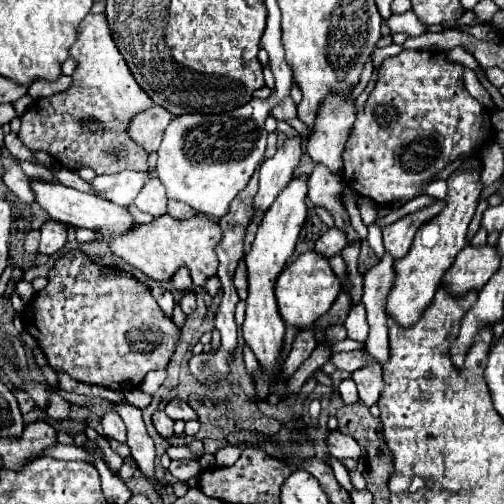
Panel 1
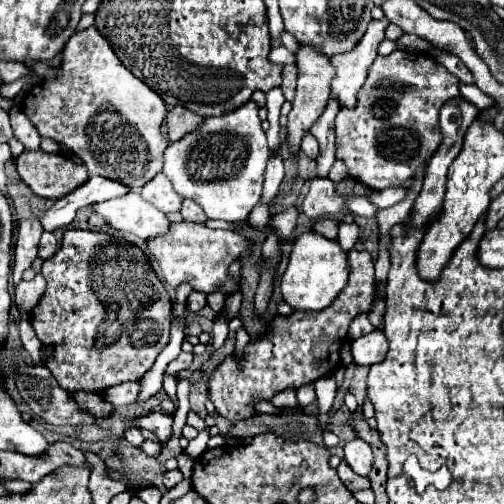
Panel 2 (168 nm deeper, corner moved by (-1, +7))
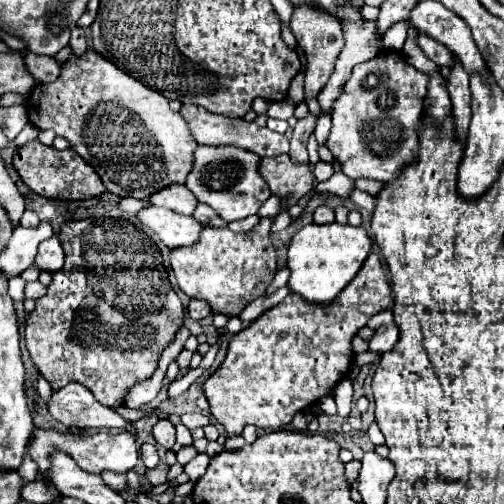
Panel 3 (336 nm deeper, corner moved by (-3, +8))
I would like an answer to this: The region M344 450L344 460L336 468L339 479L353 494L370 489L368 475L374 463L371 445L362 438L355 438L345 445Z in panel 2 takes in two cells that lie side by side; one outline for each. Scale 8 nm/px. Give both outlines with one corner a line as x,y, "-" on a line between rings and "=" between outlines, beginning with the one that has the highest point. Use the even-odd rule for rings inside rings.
355,438
344,447
344,461
360,477
368,478
373,467
374,453
371,445
362,438
=
341,460
341,464
337,466
336,471
339,479
341,479
345,487
353,494
355,494
356,491
371,488
369,478
360,477
357,475
357,473
349,468
349,464
344,460

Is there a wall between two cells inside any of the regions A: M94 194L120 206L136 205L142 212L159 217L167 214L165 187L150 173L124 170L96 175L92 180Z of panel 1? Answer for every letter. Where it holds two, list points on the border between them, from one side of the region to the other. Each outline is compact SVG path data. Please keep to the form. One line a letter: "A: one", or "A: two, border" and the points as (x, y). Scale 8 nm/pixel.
A: two, border (151, 175), (136, 194), (133, 203)

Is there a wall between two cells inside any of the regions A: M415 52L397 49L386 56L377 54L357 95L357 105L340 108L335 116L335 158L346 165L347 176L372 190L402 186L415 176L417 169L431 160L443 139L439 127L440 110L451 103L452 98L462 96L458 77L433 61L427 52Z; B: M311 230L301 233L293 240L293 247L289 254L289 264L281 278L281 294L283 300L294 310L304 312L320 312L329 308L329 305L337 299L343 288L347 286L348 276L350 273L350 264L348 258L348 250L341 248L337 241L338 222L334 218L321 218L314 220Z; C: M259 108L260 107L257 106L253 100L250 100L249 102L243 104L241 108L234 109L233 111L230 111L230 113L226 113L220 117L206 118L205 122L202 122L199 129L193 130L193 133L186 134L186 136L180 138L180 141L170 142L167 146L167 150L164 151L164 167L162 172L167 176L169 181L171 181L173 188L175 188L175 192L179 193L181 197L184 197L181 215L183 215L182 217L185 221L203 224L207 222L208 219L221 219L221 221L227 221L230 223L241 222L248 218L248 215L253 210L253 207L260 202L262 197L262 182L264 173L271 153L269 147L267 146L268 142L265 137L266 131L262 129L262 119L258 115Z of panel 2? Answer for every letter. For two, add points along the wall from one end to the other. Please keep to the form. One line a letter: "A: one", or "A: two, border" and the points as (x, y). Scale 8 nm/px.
A: one
B: two, border (311, 229), (324, 236), (336, 240)
C: two, border (184, 199), (191, 198), (194, 200), (208, 218)

